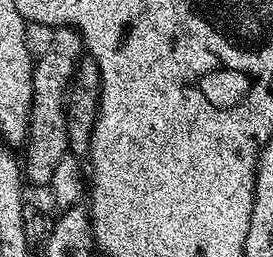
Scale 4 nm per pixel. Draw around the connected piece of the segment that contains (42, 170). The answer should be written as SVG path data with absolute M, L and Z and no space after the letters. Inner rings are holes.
M58 26L50 36L50 45L34 62L32 106L30 107L30 128L26 131L26 162L24 158L24 180L27 185L49 185L56 166L68 154L68 130L66 129L66 101L68 89L74 79L76 62L83 59L82 36L77 28Z

